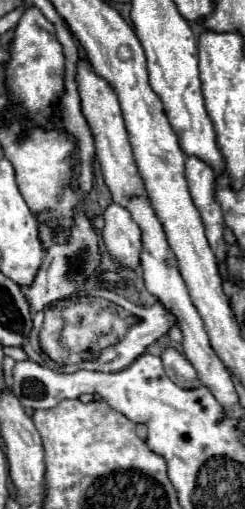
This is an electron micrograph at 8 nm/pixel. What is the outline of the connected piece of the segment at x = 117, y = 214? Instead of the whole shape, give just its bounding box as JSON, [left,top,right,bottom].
[102,203,142,269]

